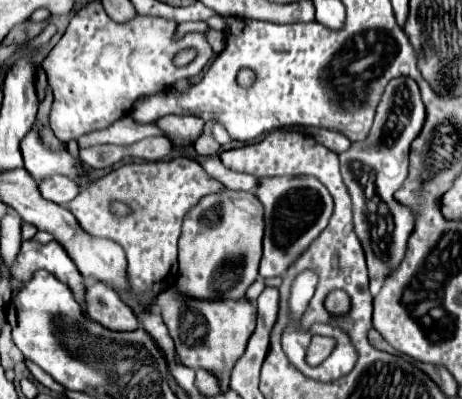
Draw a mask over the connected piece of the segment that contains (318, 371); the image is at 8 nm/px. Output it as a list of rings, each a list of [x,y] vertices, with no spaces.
[[[315,323],[315,329],[319,335],[335,337],[337,347],[327,357],[327,361],[321,363],[319,367],[305,365],[303,375],[311,377],[315,381],[321,381],[321,383],[329,383],[329,381],[335,381],[335,379],[347,375],[355,367],[355,361],[357,361],[357,353],[355,353],[355,347],[351,343],[351,337],[341,327],[335,327],[331,323]]]

